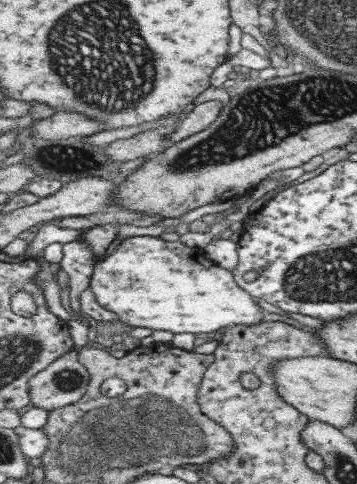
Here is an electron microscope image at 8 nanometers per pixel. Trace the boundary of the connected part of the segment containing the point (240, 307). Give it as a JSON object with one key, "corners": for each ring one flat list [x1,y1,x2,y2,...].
{"corners":[[153,236,127,237,122,243,117,252,94,266,90,289,95,293,97,302,114,312,123,324,151,330,167,330,174,334,209,334,235,325,253,326,263,323,261,318,264,314,261,308,253,300,251,293,237,284,234,273,211,261,199,248,189,248,179,240,170,242]]}

